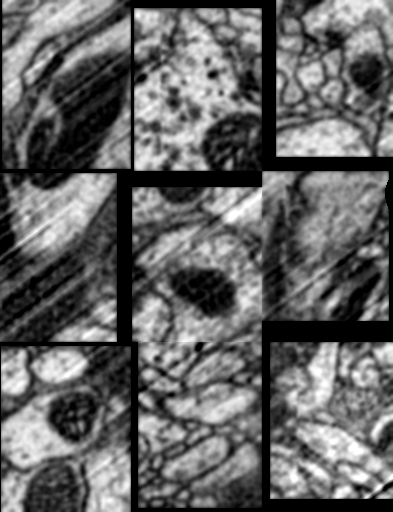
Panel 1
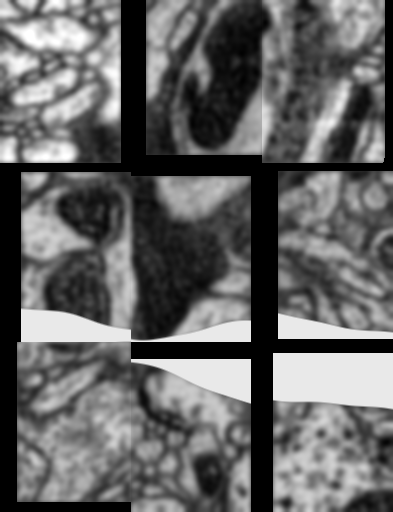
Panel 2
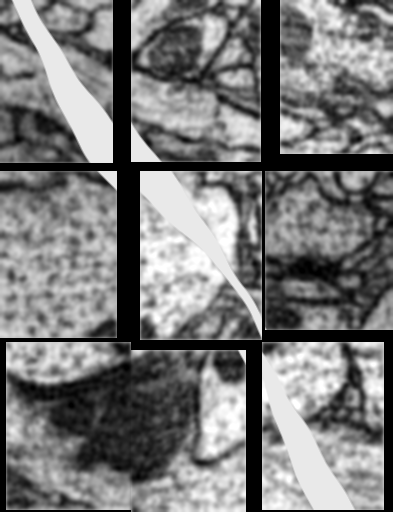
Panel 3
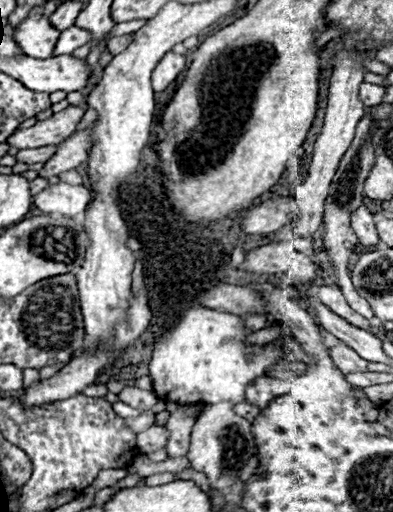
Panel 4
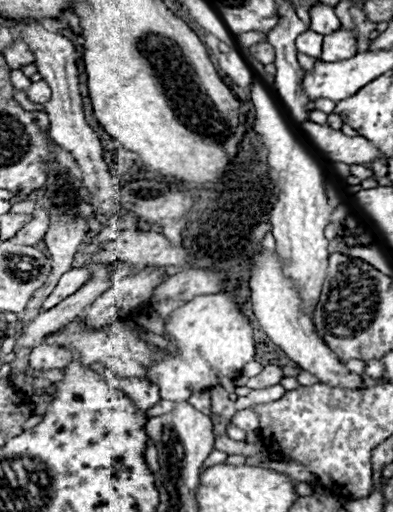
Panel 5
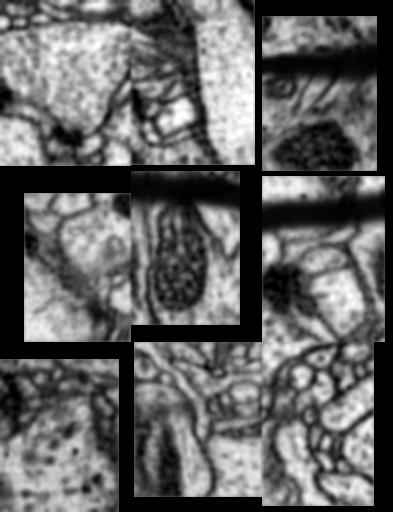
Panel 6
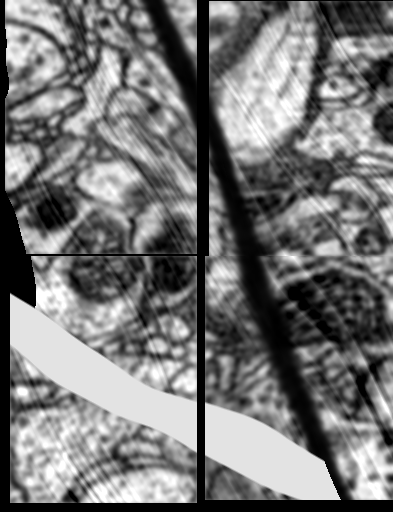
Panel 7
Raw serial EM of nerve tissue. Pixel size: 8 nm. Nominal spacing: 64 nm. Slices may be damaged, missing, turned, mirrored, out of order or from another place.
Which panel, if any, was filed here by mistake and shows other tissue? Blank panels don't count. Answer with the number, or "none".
3

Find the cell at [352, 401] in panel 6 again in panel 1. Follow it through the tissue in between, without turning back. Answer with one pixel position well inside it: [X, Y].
[221, 404]

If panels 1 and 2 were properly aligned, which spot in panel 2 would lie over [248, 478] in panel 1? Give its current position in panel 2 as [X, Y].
[102, 106]

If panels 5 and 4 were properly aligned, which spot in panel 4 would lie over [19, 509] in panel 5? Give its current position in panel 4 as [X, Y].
[387, 511]

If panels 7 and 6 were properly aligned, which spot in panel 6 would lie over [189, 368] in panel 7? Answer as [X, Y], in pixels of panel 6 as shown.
[249, 380]

